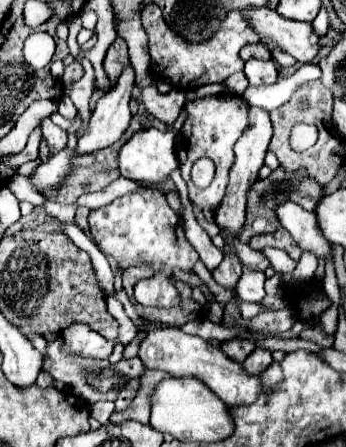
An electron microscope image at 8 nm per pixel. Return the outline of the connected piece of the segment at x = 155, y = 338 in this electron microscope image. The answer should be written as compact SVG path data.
M147 325L145 329L147 329L147 339L139 347L139 359L143 361L145 369L161 369L177 377L197 377L203 383L207 383L219 395L219 399L225 401L229 407L255 403L255 399L263 393L261 379L257 375L255 377L249 375L241 367L241 363L229 359L217 345L187 335L177 327Z

